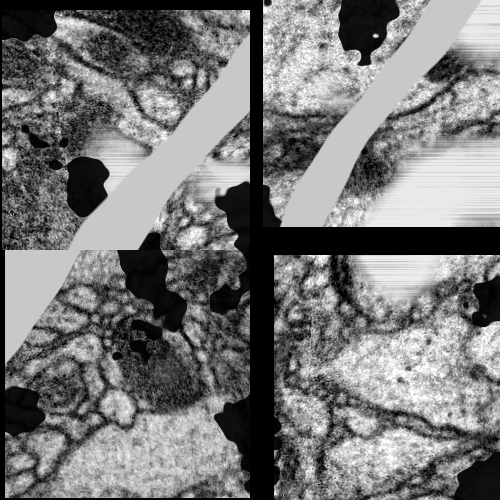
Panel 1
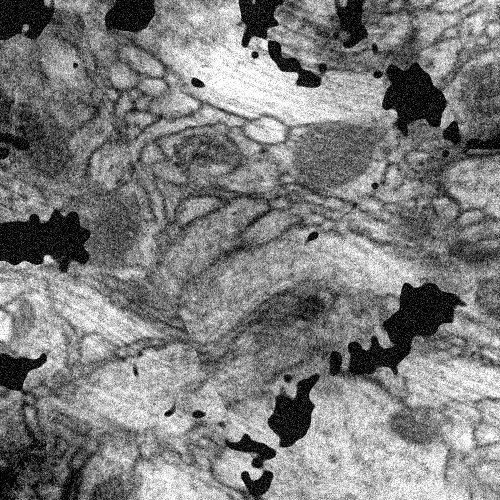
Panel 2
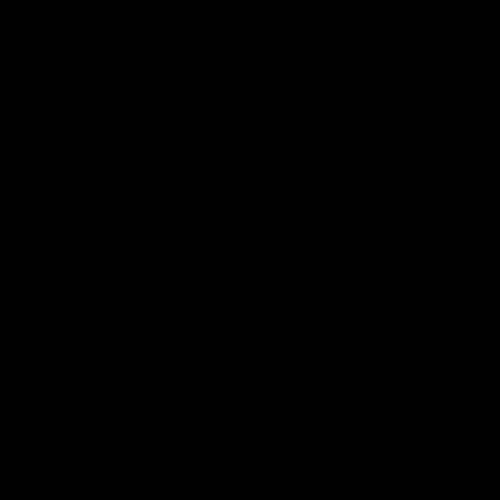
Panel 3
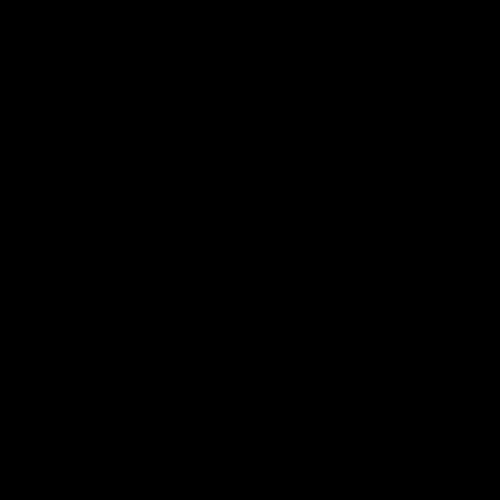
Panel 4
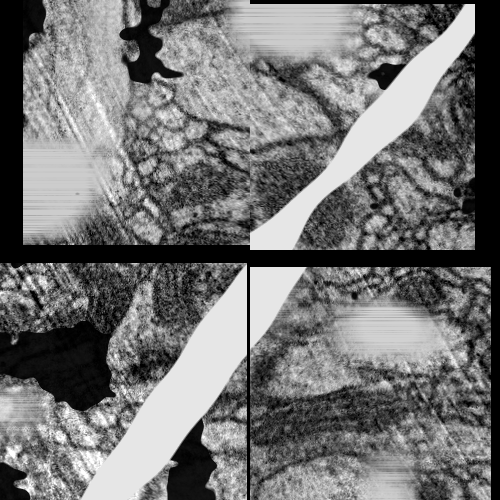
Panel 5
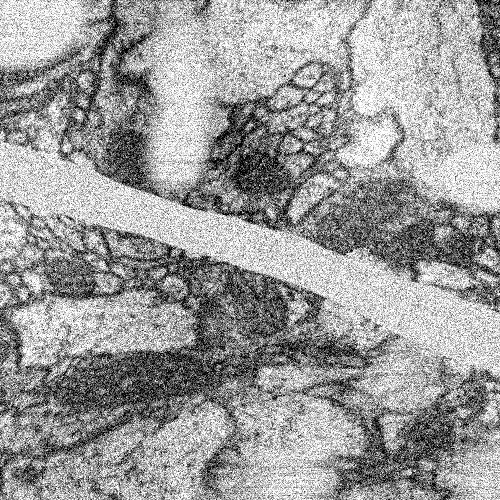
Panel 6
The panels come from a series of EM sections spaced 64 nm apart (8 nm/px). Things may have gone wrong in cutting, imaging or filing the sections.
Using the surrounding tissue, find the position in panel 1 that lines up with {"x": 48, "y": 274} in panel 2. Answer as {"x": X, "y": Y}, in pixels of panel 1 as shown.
{"x": 327, "y": 498}

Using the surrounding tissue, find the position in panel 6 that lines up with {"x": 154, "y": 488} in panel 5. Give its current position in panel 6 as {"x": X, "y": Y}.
{"x": 376, "y": 421}

